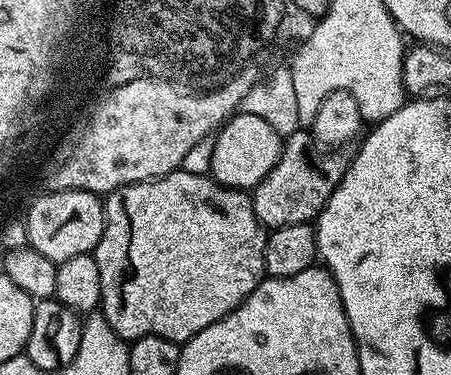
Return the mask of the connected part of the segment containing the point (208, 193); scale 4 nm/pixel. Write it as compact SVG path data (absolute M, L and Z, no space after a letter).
M175 171L167 177L159 177L156 181L137 181L134 185L121 185L109 194L104 201L104 216L106 222L102 228L102 237L98 240L98 246L94 248L93 258L98 264L100 271L100 287L102 288L102 300L100 302L100 312L106 317L108 323L115 332L119 333L121 338L127 343L133 343L139 337L163 337L175 343L185 343L204 327L224 319L233 309L245 301L263 280L266 273L266 260L264 251L266 250L267 230L258 221L258 216L254 210L253 204L246 203L242 205L241 196L236 195L235 190L228 189L224 185L218 184L217 181L209 176L201 177L198 173L182 173Z

